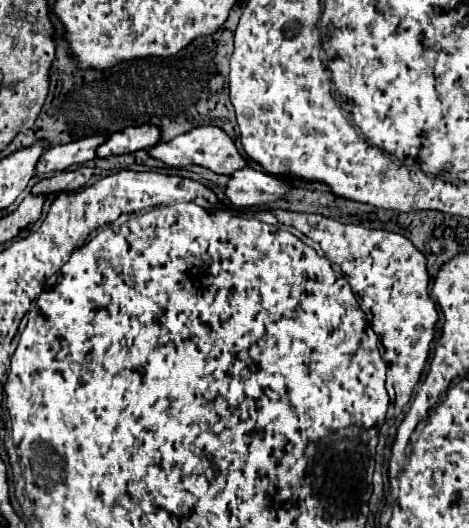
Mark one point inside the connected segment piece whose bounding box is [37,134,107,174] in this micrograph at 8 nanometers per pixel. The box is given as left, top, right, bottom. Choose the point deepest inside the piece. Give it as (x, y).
(62, 157)

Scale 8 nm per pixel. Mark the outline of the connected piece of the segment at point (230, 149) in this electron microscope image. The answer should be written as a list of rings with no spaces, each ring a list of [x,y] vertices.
[[[197,126],[177,138],[173,138],[171,142],[159,142],[157,146],[149,148],[149,154],[161,162],[165,162],[171,168],[185,168],[189,164],[199,164],[199,166],[207,166],[209,170],[217,172],[217,174],[233,174],[239,168],[247,166],[247,160],[237,152],[235,142],[229,134],[225,134],[219,126]]]

